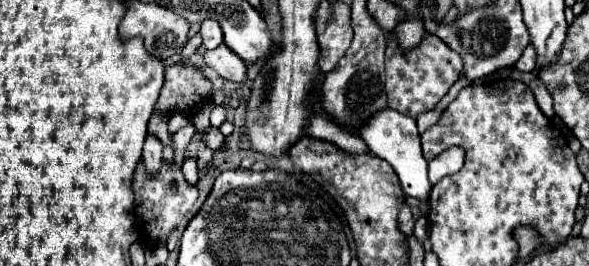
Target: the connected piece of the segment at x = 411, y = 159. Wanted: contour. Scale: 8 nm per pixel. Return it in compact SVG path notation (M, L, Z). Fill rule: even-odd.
M386 109L382 115L374 115L374 119L366 123L366 127L362 127L362 139L366 141L366 145L376 157L388 161L394 167L406 195L418 201L428 199L432 185L428 181L428 161L424 159L422 149L420 149L420 135L416 131L416 119L400 115L394 109Z

